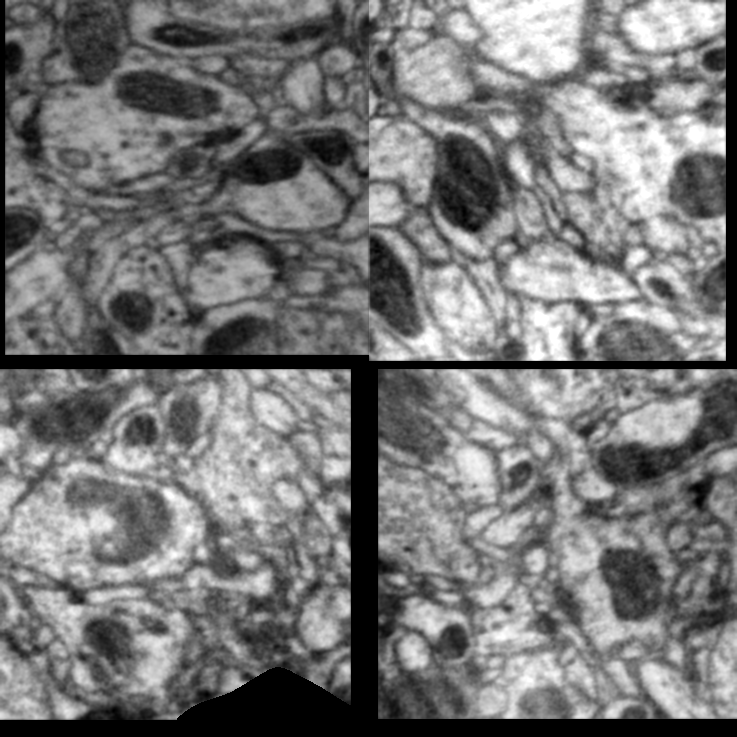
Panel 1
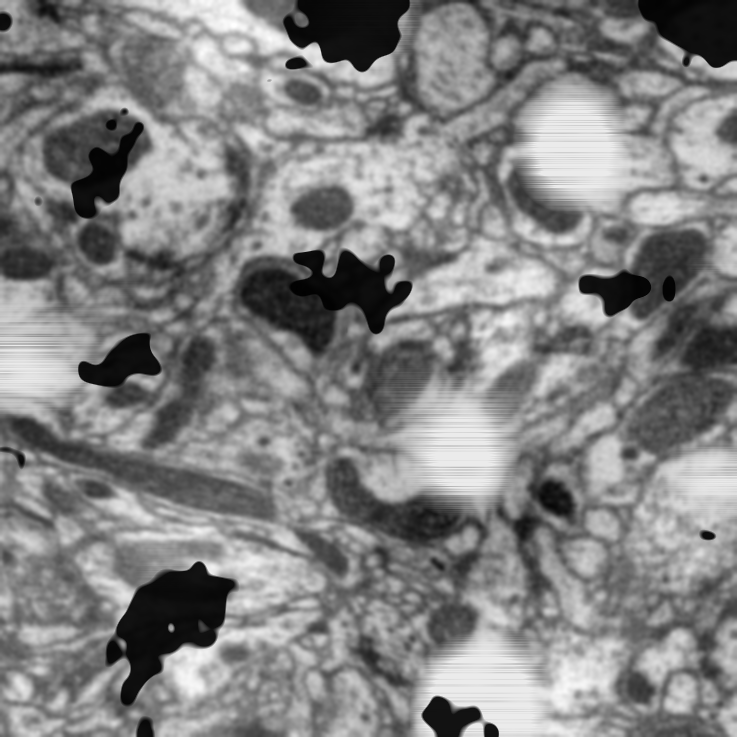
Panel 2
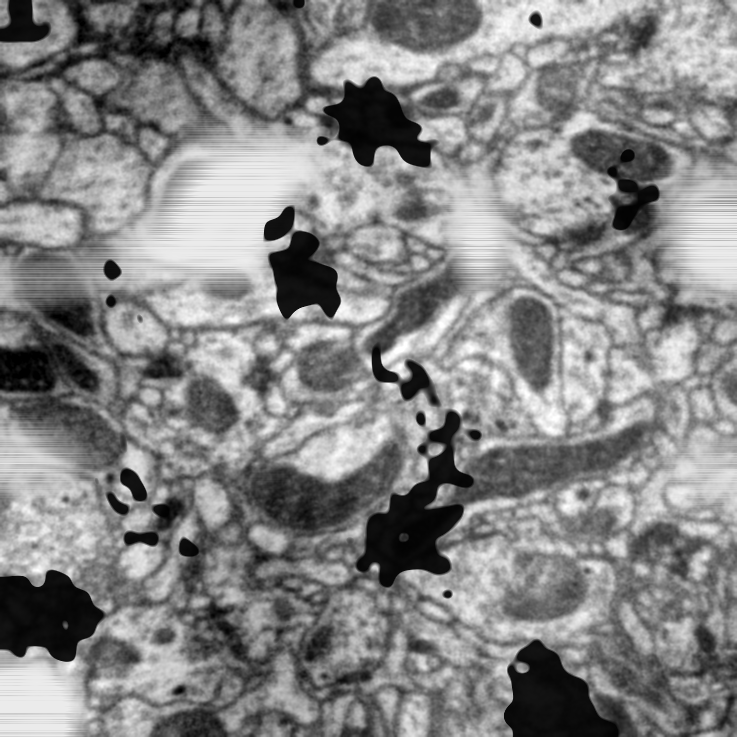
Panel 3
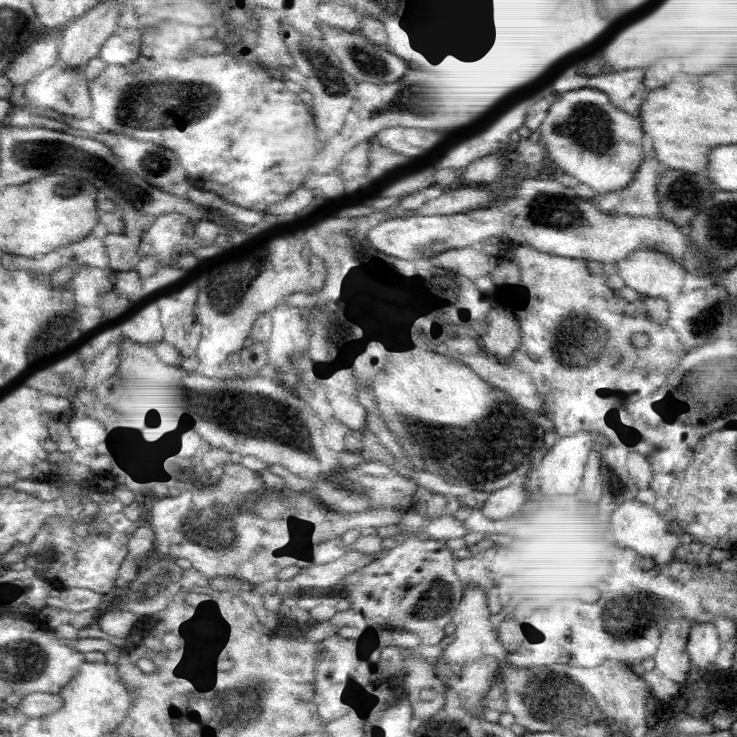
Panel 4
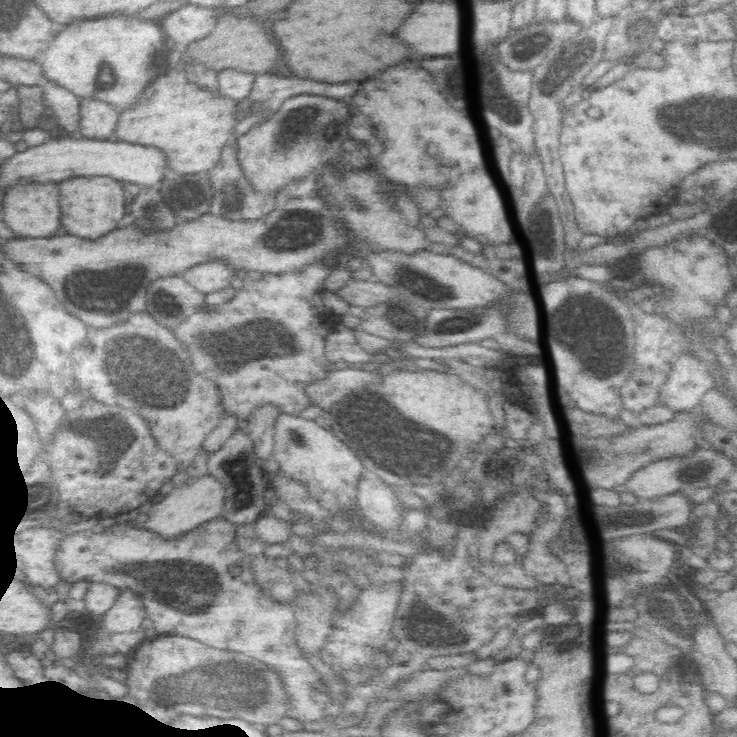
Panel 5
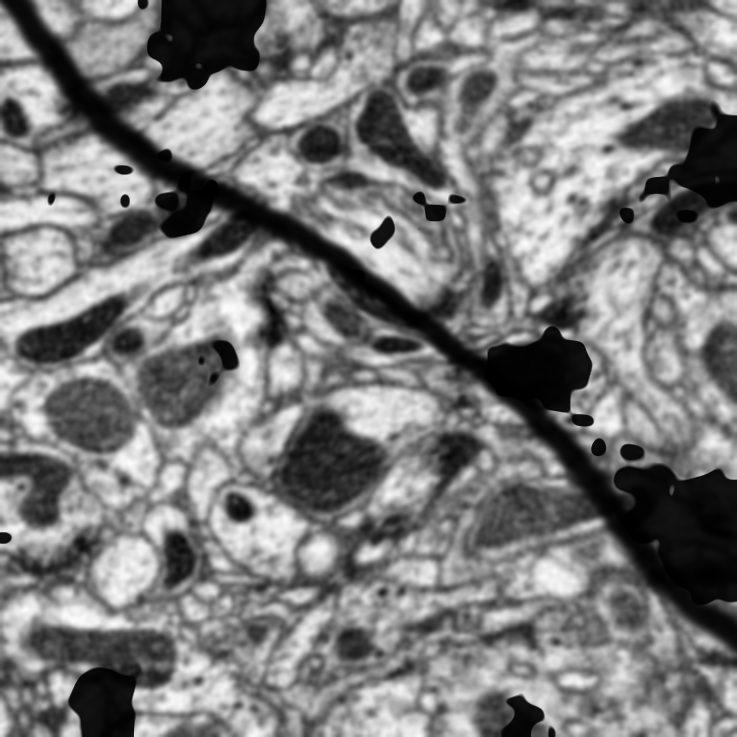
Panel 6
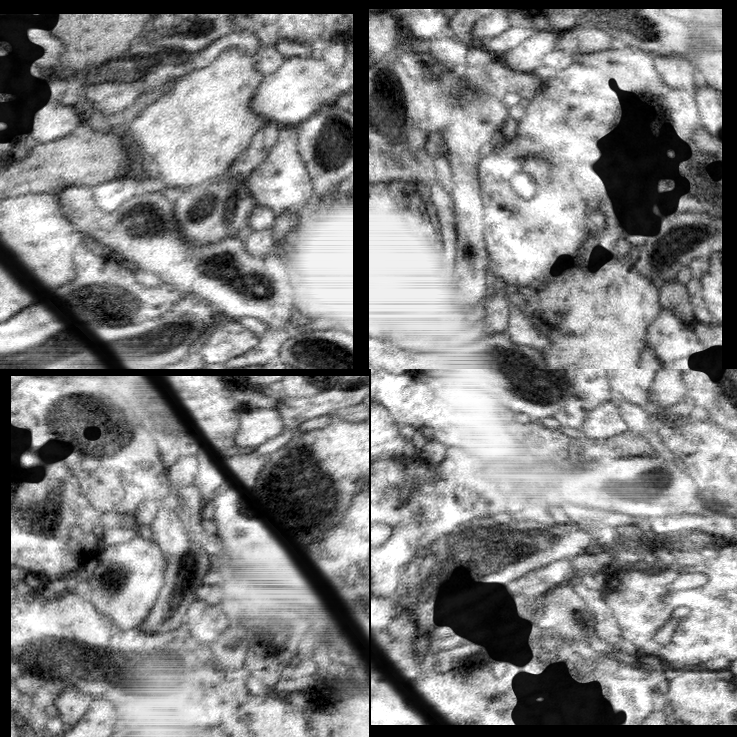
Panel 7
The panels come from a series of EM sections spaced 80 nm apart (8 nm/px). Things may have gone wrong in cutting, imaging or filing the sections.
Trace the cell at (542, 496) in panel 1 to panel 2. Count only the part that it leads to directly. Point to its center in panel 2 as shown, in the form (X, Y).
(588, 558)

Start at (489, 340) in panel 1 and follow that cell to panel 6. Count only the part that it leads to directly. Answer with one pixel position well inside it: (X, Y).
(168, 302)

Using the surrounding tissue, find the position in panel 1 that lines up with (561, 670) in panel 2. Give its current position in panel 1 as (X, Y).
(526, 620)

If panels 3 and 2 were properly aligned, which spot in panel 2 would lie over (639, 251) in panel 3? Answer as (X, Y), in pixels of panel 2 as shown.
(95, 284)

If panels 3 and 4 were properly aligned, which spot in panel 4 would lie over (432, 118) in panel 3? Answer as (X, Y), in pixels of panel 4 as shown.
(389, 95)

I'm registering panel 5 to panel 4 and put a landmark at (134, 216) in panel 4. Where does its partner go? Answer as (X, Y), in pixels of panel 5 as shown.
(728, 248)

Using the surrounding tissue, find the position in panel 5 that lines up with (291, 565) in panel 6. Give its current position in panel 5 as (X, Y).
(359, 515)

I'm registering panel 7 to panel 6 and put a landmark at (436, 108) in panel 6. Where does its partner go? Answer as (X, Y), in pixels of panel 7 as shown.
(436, 100)

